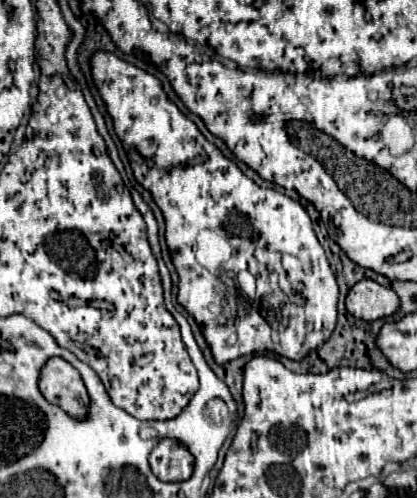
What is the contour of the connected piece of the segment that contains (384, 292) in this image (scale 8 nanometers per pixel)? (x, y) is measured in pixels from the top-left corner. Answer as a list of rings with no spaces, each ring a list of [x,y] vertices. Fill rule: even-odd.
[[[361,280],[347,294],[347,310],[361,320],[373,322],[385,316],[393,316],[399,310],[397,294],[389,288],[373,282]]]

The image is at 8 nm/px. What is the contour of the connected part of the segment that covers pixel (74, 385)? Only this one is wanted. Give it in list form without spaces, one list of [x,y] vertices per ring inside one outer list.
[[[49,358],[39,374],[39,392],[73,418],[85,418],[89,396],[79,372],[63,358]]]

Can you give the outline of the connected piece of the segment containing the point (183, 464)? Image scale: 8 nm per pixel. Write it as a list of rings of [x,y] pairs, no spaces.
[[[161,440],[153,452],[175,452],[175,454],[150,453],[149,464],[153,474],[165,482],[179,482],[187,480],[193,472],[193,456],[183,452],[185,448],[177,440]]]

